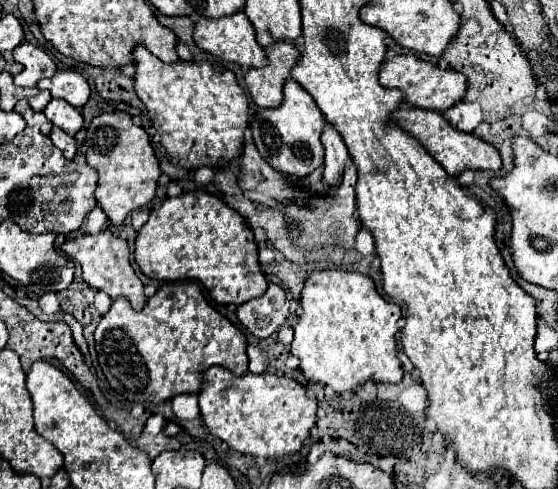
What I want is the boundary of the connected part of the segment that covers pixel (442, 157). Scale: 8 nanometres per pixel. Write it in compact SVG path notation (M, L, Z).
M398 108L396 112L392 112L390 122L398 124L402 130L410 132L450 176L456 176L462 170L500 170L500 166L502 166L500 154L492 144L488 144L480 138L474 138L472 134L452 128L450 122L444 120L444 116L440 112L422 110L422 108Z

